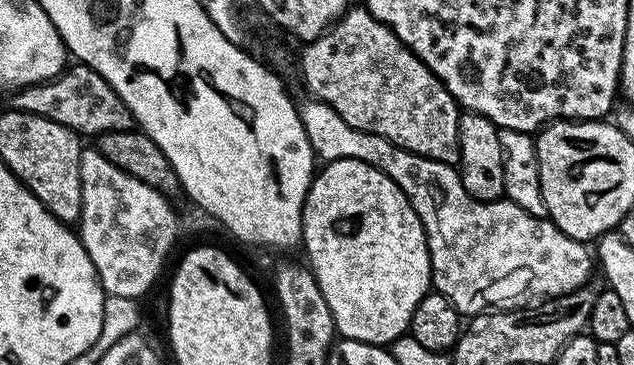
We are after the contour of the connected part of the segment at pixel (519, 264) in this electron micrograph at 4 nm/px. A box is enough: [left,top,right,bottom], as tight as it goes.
[299,98,595,318]

